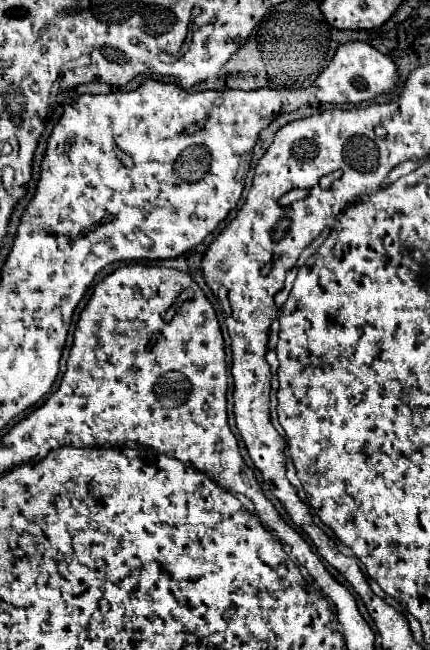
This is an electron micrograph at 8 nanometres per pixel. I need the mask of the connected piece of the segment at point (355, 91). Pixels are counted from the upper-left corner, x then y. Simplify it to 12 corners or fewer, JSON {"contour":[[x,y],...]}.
{"contour":[[365,42],[337,48],[311,90],[359,104],[393,90],[397,68]]}

